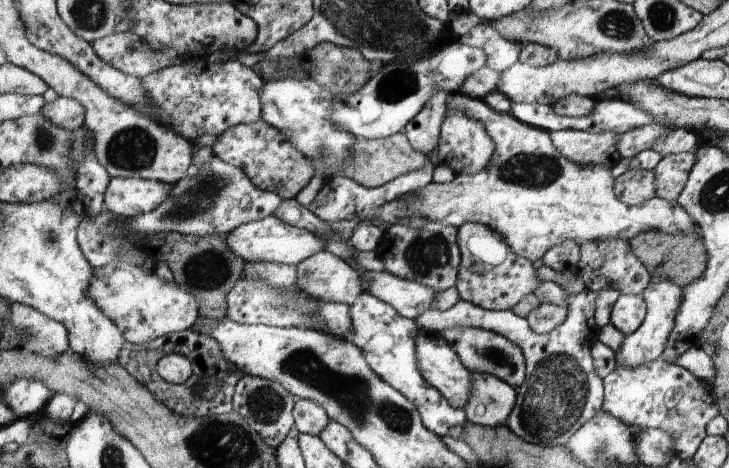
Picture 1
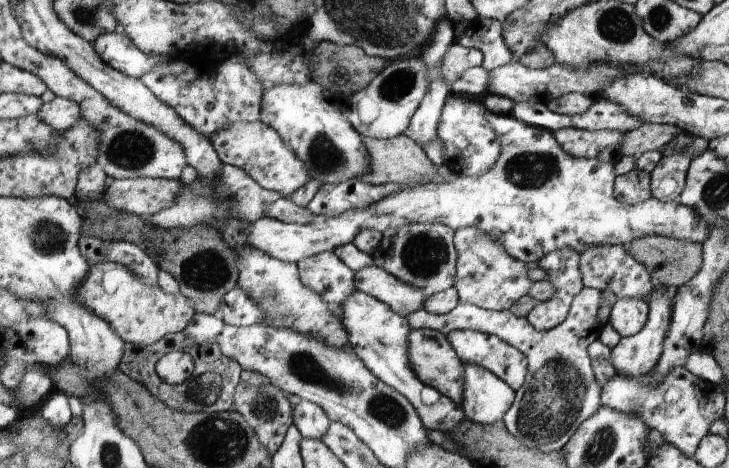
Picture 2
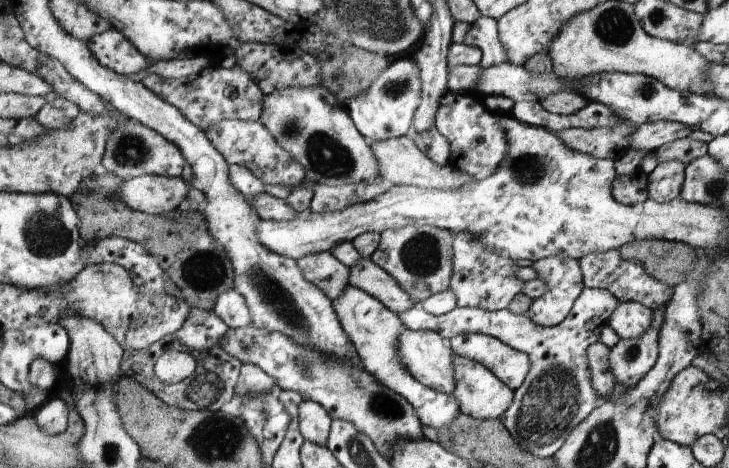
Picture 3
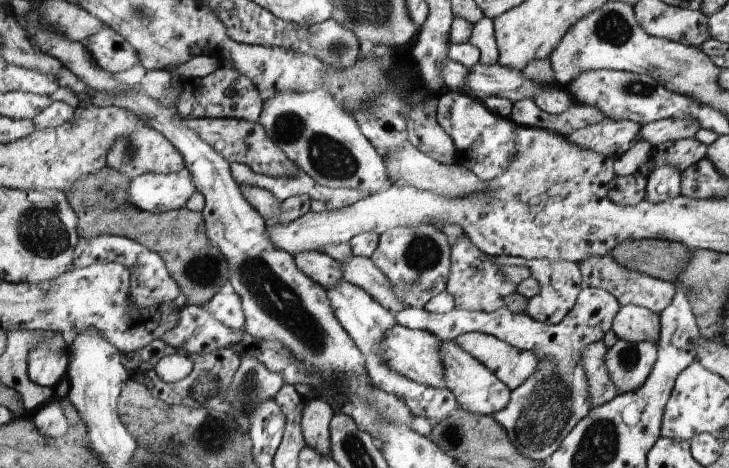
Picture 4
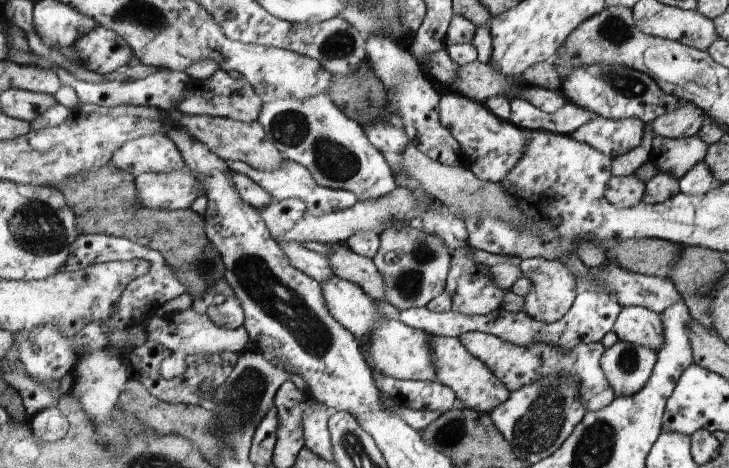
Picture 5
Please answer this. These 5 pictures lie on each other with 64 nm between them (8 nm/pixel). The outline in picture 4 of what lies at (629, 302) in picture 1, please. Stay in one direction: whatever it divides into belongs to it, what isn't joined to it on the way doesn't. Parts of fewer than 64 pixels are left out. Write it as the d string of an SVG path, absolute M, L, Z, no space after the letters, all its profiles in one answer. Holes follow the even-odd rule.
M635 304L621 305L612 330L619 339L631 343L658 342L662 334L662 316Z

